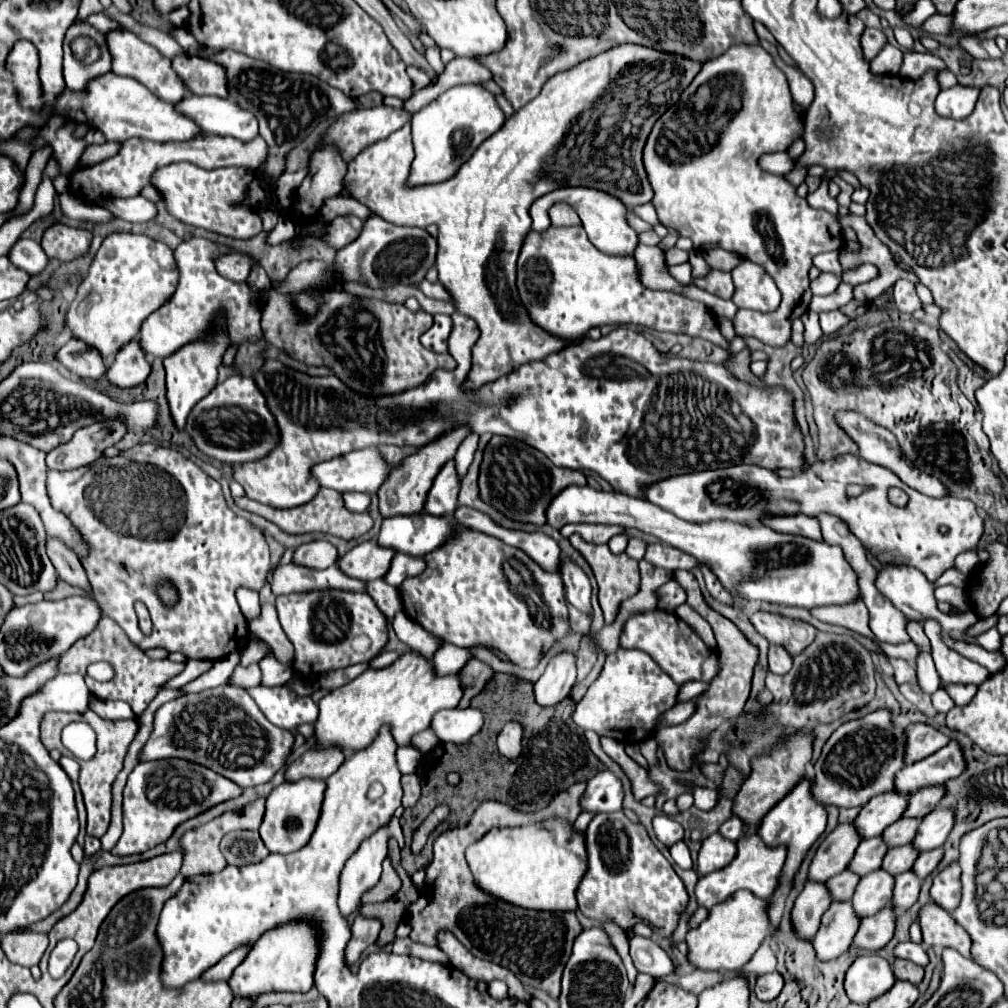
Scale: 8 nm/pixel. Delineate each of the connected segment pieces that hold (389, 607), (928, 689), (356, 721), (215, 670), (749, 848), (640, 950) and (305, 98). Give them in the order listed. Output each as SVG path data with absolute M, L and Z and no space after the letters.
M382 579L378 581L368 581L368 595L374 599L374 603L382 609L382 613L392 619L396 611L402 609L402 603L400 603L400 593L398 589L390 587L388 583L384 583Z
M926 649L926 653L922 653L922 657L918 657L916 661L916 685L924 693L934 693L940 687L940 681L930 657L930 649Z
M406 653L400 655L398 661L394 661L390 667L386 669L366 669L362 675L358 675L354 681L350 681L348 685L330 691L326 697L320 699L318 707L320 707L320 717L314 723L314 745L312 749L330 749L330 747L338 747L344 753L356 753L364 747L368 747L380 727L388 725L390 733L394 737L394 741L398 741L400 747L408 745L412 735L428 729L430 719L434 713L438 713L440 709L454 709L458 705L462 697L462 687L458 683L458 675L446 675L446 677L436 677L434 669L432 669L432 661L424 659L418 653Z
M232 653L224 659L220 659L218 663L214 663L214 667L206 673L202 673L200 677L196 677L194 681L186 683L182 687L184 693L200 693L202 689L210 689L210 687L218 687L218 685L226 685L234 667L240 663L240 653Z
M758 835L738 839L736 845L738 845L738 855L734 857L734 861L730 865L698 879L694 893L696 893L696 901L700 907L712 909L716 903L722 903L728 895L732 895L734 891L740 891L740 889L748 889L750 893L754 893L756 897L762 897L762 899L768 899L772 895L772 891L776 889L778 875L782 871L784 859L786 859L786 847L780 845L776 849L770 849L762 843L762 839Z
M632 927L628 929L628 939L630 939L630 955L638 971L648 973L654 979L664 977L674 971L670 957L654 941L636 935Z
M228 49L202 59L214 61L226 69L228 99L238 103L242 109L252 111L260 121L260 135L270 145L270 157L266 157L266 161L258 167L258 177L266 183L274 183L284 173L286 155L298 143L302 143L318 123L326 119L336 119L338 115L356 109L354 99L346 97L342 91L326 85L314 75L280 71L272 65L266 65L264 61Z

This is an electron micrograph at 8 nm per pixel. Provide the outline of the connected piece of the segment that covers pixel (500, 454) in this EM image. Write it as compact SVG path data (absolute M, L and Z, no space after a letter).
M492 435L484 449L484 459L478 477L480 499L496 507L508 519L542 527L546 523L546 509L550 501L568 485L586 485L584 473L576 469L556 467L552 461L548 461L544 453L526 445L524 441Z

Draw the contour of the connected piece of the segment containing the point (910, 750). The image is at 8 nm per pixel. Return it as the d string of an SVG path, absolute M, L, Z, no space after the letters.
M912 723L906 727L906 765L922 761L924 757L942 749L950 739L924 723Z

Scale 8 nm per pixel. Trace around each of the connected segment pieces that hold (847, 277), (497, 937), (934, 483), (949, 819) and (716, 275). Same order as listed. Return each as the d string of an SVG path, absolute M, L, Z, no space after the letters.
M858 265L858 269L848 269L842 275L842 281L850 283L850 285L860 285L860 283L866 283L874 277L876 277L876 267L874 265Z
M586 783L572 785L570 789L558 793L550 801L550 805L538 813L520 813L504 803L486 801L476 809L474 817L466 827L442 833L434 841L434 859L426 869L426 881L420 887L420 899L414 901L406 911L406 921L412 927L410 939L438 947L438 933L450 931L472 955L486 961L496 959L498 965L516 973L516 977L524 985L542 989L552 999L558 999L562 969L570 957L574 937L582 931L576 915L572 911L526 911L478 891L478 887L472 883L472 875L464 859L464 849L494 827L520 827L526 823L548 821L554 817L562 817L572 825L580 815L578 799L584 793L584 787Z
M850 411L838 413L838 415L836 415L836 421L838 421L838 425L858 443L858 447L860 447L860 457L862 457L862 459L894 471L906 485L910 485L912 489L916 489L916 491L920 491L920 493L924 493L924 495L930 495L930 497L944 497L944 495L946 495L944 485L942 485L936 477L922 473L922 471L916 469L910 461L904 459L904 455L902 455L896 439L894 439L894 435L892 435L888 429L884 429L884 427L880 427L880 425L874 425L872 421L868 421L868 419L862 417L860 413L850 413Z
M936 807L932 813L928 813L920 821L918 833L912 841L914 849L918 849L918 853L922 853L922 851L942 847L942 843L946 841L952 825L954 825L954 813L950 809Z
M710 269L706 277L694 277L692 283L712 295L718 295L722 299L730 299L734 293L734 285L732 285L732 277L730 273L724 271L714 271Z

